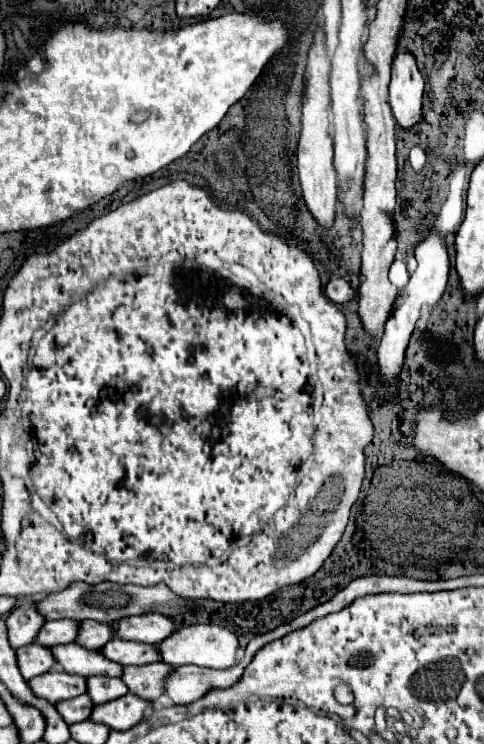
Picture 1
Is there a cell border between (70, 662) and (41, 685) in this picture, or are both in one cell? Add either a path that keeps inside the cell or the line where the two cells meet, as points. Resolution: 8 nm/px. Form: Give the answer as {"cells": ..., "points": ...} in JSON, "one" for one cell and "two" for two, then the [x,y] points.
{"cells":"two","points":[[55,668],[58,668],[60,669],[60,671],[66,672],[67,674],[83,676],[83,678],[86,679]]}

